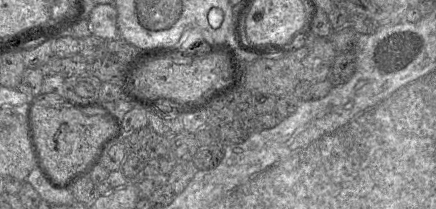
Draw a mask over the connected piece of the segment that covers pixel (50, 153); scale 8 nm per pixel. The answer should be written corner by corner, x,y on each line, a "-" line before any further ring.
37,105
33,110
36,139
43,163
57,181
65,181
96,156
103,143
121,130
121,123
107,115
90,115
71,108

